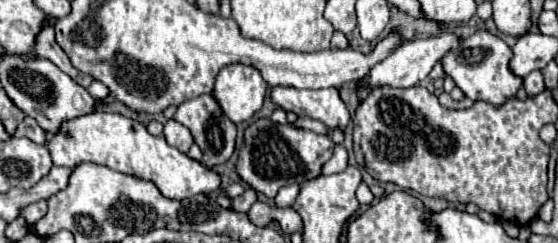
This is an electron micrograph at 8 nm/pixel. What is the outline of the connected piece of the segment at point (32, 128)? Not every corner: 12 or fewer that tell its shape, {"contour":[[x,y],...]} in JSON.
{"contour":[[26,117],[16,137],[46,143],[46,131],[32,117]]}

